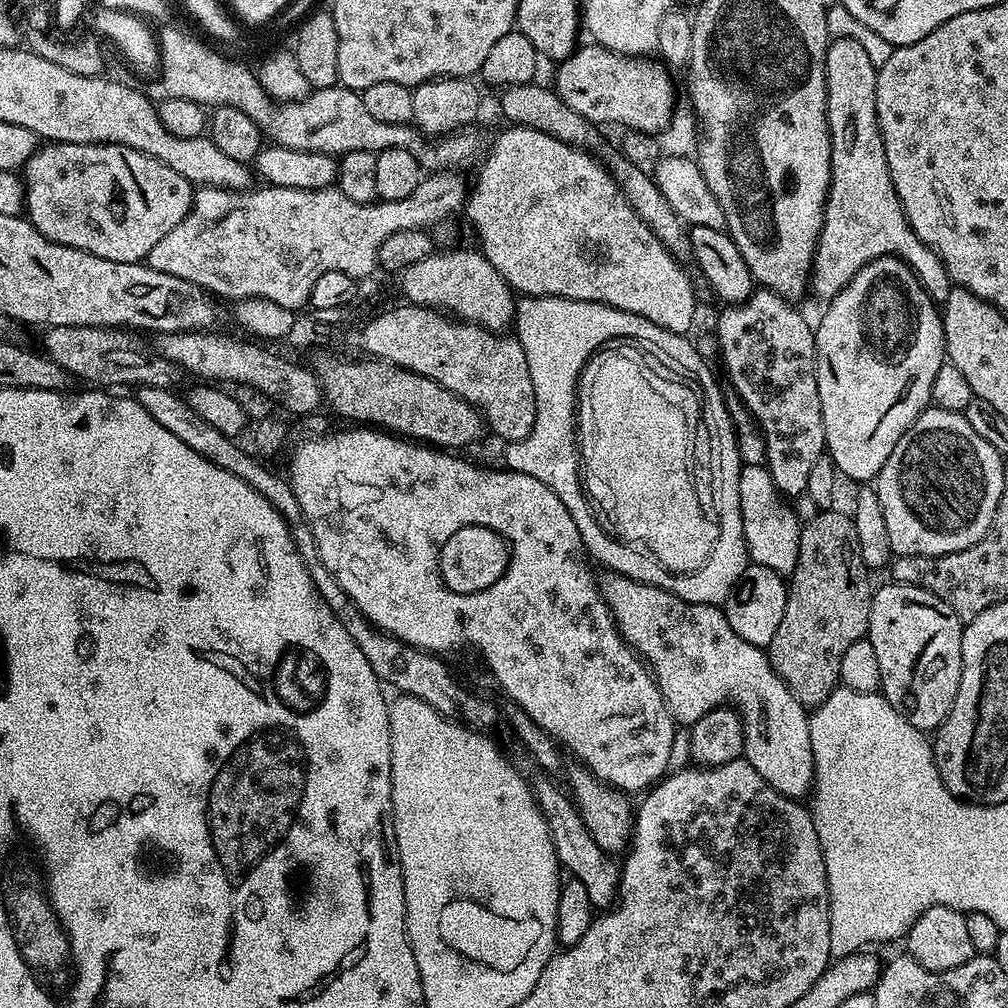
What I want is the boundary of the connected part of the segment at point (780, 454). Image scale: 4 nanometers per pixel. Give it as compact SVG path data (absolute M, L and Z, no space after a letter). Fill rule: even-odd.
M760 286L741 304L721 307L720 317L716 320L716 340L720 343L720 356L724 359L728 380L732 383L733 390L740 395L741 402L748 407L749 414L756 419L756 424L764 435L764 448L768 451L766 467L778 490L788 498L807 493L806 481L810 478L810 469L826 452L816 377L816 334L813 325L808 325L807 318L796 306L793 301Z

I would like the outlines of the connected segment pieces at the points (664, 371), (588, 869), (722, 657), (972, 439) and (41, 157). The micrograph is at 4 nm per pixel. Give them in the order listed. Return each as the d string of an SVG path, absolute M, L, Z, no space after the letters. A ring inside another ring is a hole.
M639 335L607 336L606 341L601 341L598 349L592 355L585 358L580 364L579 372L576 372L576 379L572 382L573 409L574 409L574 443L573 459L576 460L576 487L580 491L580 499L585 507L589 509L590 515L597 523L601 531L606 531L616 540L622 541L622 546L631 551L642 552L646 556L662 558L664 562L676 562L674 568L682 562L682 572L692 570L694 574L700 574L700 570L706 566L706 562L714 554L716 545L716 533L718 521L716 518L716 495L712 489L712 471L710 470L710 426L706 426L706 394L702 394L700 383L690 370L684 368L676 357L670 356L659 344L652 340L643 339Z
M536 774L540 776L531 777L530 787L532 795L536 797L536 805L542 810L546 818L546 826L550 830L550 838L554 842L556 858L560 861L561 869L571 879L580 880L582 886L586 886L586 894L590 894L590 902L593 909L604 910L617 903L620 891L620 869L621 865L616 864L609 853L603 852L594 842L590 830L582 822L580 813L569 793L556 785L557 781L547 774Z
M608 570L603 574L605 576L601 575L598 580L600 593L616 620L616 628L646 661L673 721L680 726L691 726L698 722L698 718L702 718L702 714L725 707L731 702L744 722L743 759L754 766L754 770L758 770L758 774L762 774L762 778L766 778L766 782L774 786L774 790L784 796L807 797L814 787L816 771L810 746L809 713L788 689L786 682L782 682L782 678L768 661L767 651L746 642L746 638L738 638L723 607L715 604L691 604L672 592L667 592L665 588L643 584L641 580L624 576L621 572Z
M935 406L925 408L910 426L910 430L906 430L906 434L900 439L898 446L894 446L886 466L882 466L879 476L874 481L878 502L882 502L882 518L886 518L886 531L890 534L890 546L893 553L896 556L944 556L948 552L957 552L963 548L969 548L971 544L977 544L986 534L986 530L992 526L992 519L1002 494L1002 466L1004 463L1002 453L994 450L994 446L990 446L990 442L986 442L986 438L979 436L975 432L974 426L970 426L970 422L966 422L964 415Z
M57 144L37 147L22 169L26 219L50 242L86 250L110 262L141 263L192 208L194 186L161 160L121 144Z

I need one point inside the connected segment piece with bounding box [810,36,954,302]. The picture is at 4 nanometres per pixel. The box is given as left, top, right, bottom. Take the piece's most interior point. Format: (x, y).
(863, 221)

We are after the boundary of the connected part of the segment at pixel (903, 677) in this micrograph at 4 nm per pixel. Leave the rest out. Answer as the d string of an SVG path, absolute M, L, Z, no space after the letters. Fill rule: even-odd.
M887 582L875 589L870 606L866 639L874 646L881 670L882 694L910 722L925 734L935 733L950 714L962 678L962 634L958 613L942 598L918 586Z

